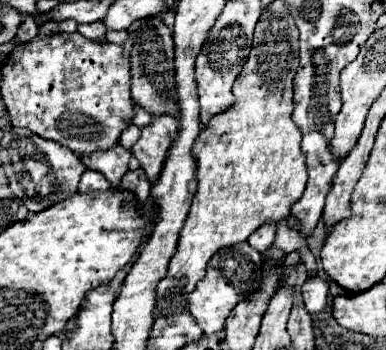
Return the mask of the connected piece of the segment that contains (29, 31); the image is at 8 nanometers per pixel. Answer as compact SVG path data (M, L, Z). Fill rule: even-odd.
M25 16L25 22L19 26L17 36L17 40L23 44L23 42L29 42L31 38L35 38L37 36L37 32L39 32L39 28L37 28L37 24L35 24L35 20L31 18L31 16Z

